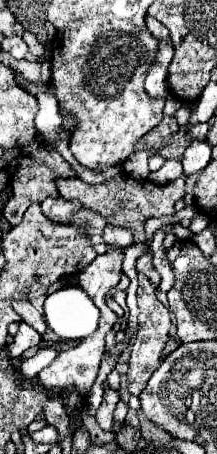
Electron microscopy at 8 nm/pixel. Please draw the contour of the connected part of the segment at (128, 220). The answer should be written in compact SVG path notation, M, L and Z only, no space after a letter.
M124 172L108 178L102 184L86 184L80 178L70 178L70 180L60 180L58 182L58 192L64 200L70 202L80 202L82 208L88 208L92 212L98 212L108 224L112 226L122 226L128 228L134 236L136 244L144 242L144 222L148 218L162 218L162 216L174 216L176 214L176 200L185 195L186 180L184 176L166 184L158 186L150 180L136 180Z

